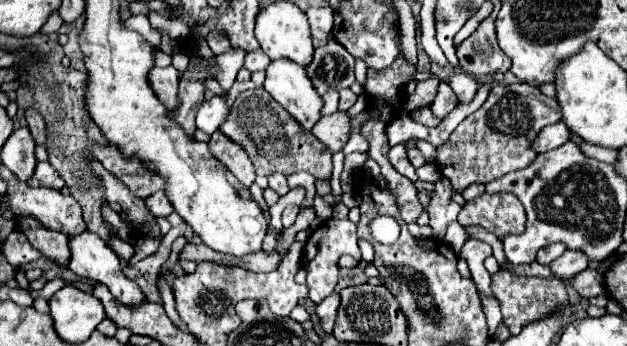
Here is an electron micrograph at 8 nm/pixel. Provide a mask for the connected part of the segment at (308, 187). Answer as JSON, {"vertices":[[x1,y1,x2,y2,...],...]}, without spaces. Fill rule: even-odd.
{"vertices":[[301,171,288,176,288,182,290,182,290,188,302,187,305,189,306,198,301,204,302,207,313,206,315,198,315,183,316,179,310,173]]}

